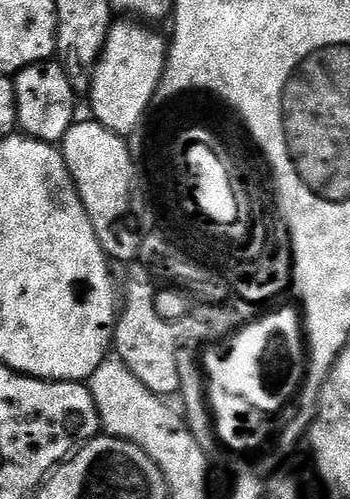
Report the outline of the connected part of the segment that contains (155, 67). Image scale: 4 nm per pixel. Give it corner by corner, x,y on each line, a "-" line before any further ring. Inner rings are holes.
122,17
119,21
111,22
110,32
106,38
106,47
102,50
102,57
94,66
94,76
90,82
88,102
94,110
93,118
104,124
109,131
127,133
143,118
147,118
153,95
159,92
164,69
168,66
168,39
160,32
153,31
153,26
142,21
135,21
130,17

